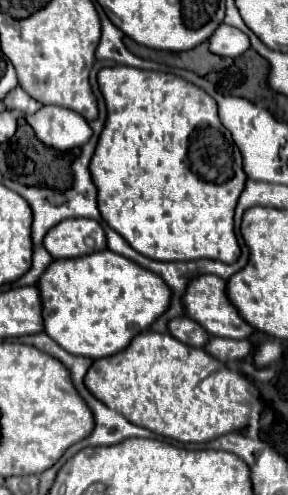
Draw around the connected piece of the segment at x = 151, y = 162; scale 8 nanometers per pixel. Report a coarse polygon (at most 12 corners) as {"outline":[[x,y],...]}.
{"outline":[[98,72],[90,172],[140,254],[240,256],[248,176],[192,82]]}

